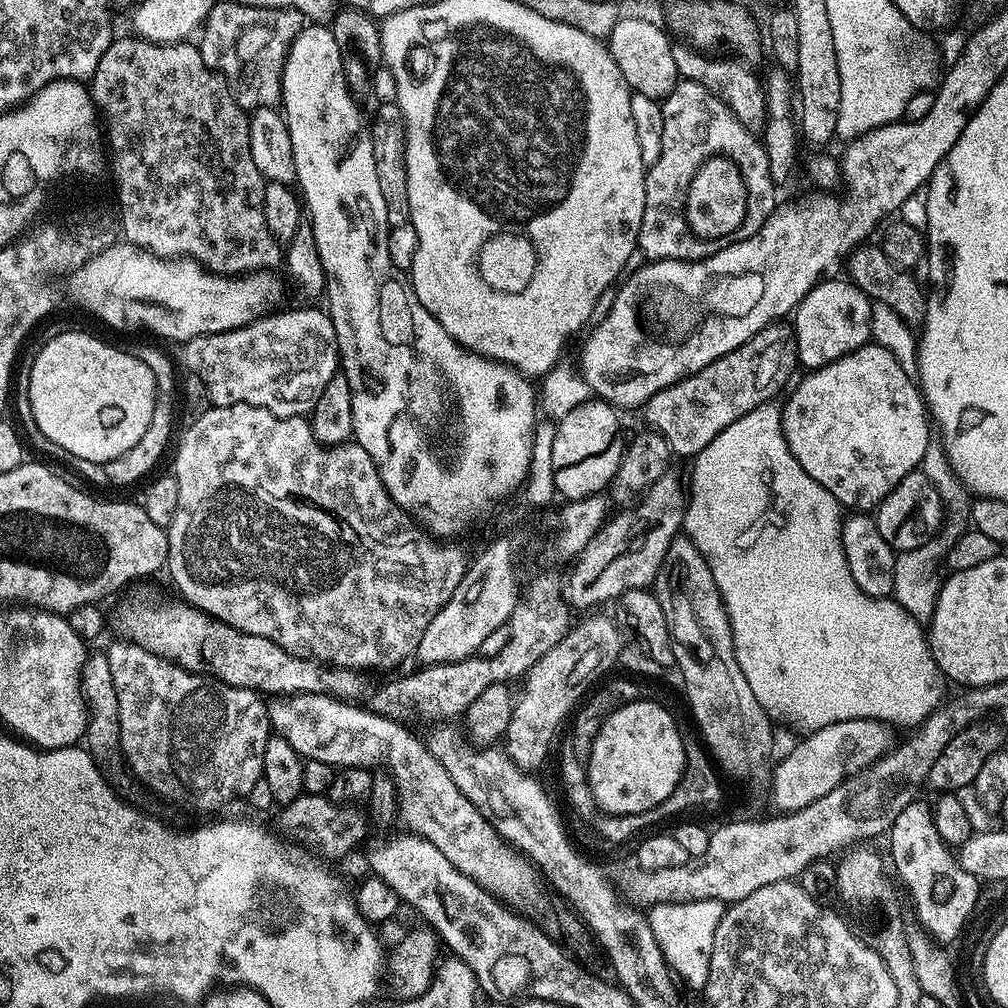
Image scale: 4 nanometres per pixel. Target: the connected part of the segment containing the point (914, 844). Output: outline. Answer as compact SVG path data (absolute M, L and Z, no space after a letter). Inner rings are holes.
M913 802L910 806L906 806L906 810L902 810L902 814L898 814L898 818L894 818L890 829L890 837L892 836L892 864L896 867L901 882L908 887L908 892L912 895L912 904L916 907L916 916L920 919L921 925L919 924L919 927L933 941L944 942L940 940L952 940L963 930L968 915L976 908L976 899L980 896L982 884L974 874L967 873L962 868L954 855L953 849L941 840L932 821L931 807L927 803L925 805L920 803ZM940 886L944 886L952 894L952 900L940 904Z

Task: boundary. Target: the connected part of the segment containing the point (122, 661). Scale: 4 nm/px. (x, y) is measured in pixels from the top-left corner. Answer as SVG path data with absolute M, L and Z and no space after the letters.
M116 640L106 648L108 661L110 662L110 674L114 677L114 690L118 690L118 710L120 711L120 742L119 751L124 751L132 772L153 792L188 812L216 812L223 804L231 802L235 796L244 796L252 792L261 783L264 774L264 755L266 754L266 742L270 735L270 721L268 719L268 704L261 693L253 688L235 688L222 680L216 679L202 672L189 672L187 668L153 652L139 642L128 640Z

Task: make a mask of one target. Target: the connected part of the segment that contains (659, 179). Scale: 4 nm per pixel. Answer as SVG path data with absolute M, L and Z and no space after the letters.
M681 79L673 86L668 95L663 97L660 105L662 110L662 150L658 154L658 166L654 172L644 173L644 189L646 190L646 206L642 210L642 226L638 249L644 255L645 261L654 260L694 260L698 254L698 246L694 240L682 242L682 220L678 212L666 210L676 208L684 190L684 200L691 199L692 189L695 188L694 176L700 167L716 162L722 158L735 168L735 178L738 186L746 192L750 188L750 180L757 176L760 179L760 208L761 213L773 212L778 206L776 200L777 185L768 169L768 159L764 153L763 143L756 140L753 133L742 122L738 122L736 115L714 94L707 92L698 82Z

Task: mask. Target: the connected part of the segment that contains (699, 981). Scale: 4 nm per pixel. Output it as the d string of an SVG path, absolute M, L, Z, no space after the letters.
M683 900L653 904L647 909L648 925L650 930L654 930L654 938L669 969L696 990L703 989L708 980L710 954L714 950L714 930L718 930L718 922L724 917L725 907L720 900Z

